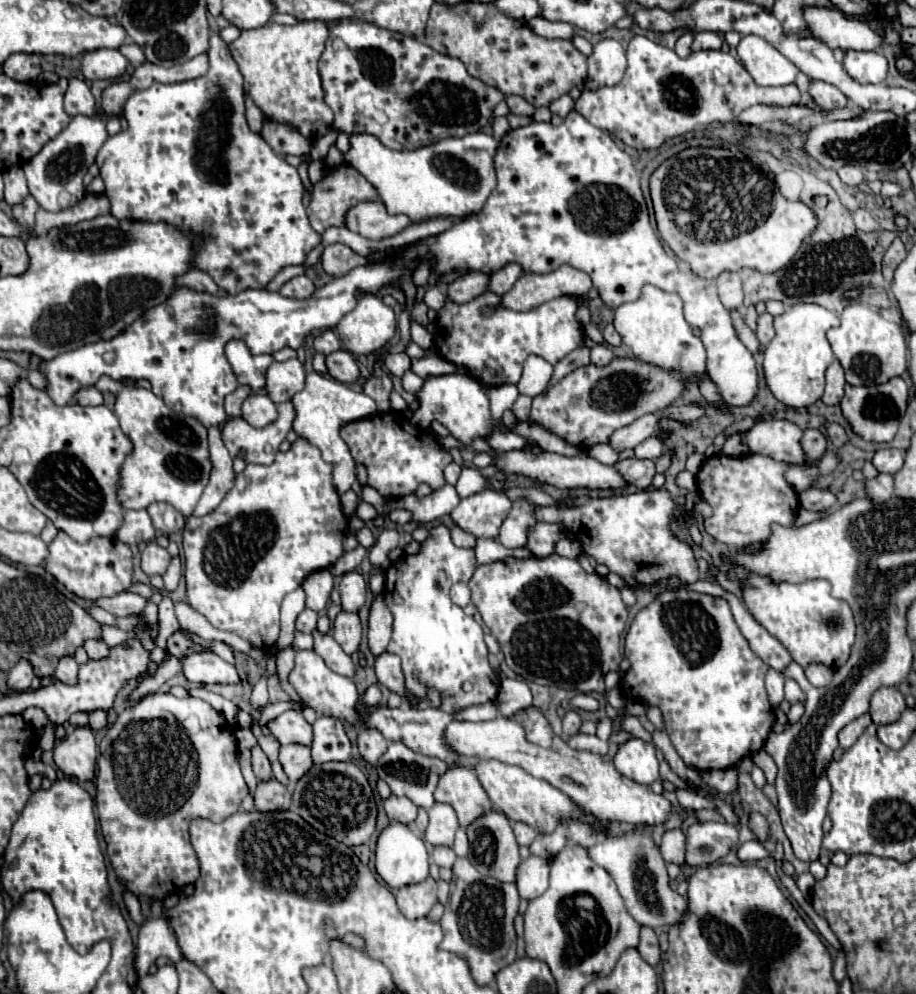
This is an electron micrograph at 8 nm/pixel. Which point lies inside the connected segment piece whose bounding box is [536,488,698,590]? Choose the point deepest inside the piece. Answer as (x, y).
(629, 534)

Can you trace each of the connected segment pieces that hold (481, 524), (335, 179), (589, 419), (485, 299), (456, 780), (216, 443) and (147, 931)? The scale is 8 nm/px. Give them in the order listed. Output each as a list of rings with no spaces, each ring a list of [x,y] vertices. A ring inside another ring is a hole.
[[[484,490],[460,500],[450,516],[458,528],[476,538],[496,538],[510,506],[512,500],[502,492]]]
[[[342,164],[342,166],[338,166],[338,170],[326,170],[322,182],[318,182],[314,186],[312,200],[306,210],[308,210],[308,218],[310,218],[312,228],[318,234],[322,234],[330,226],[344,226],[344,214],[348,212],[348,208],[356,206],[356,202],[376,200],[376,198],[378,198],[376,188],[360,172],[356,172],[352,166]]]
[[[614,358],[608,366],[582,366],[564,376],[550,390],[542,392],[532,402],[530,420],[552,434],[564,438],[572,446],[590,448],[598,442],[608,442],[612,432],[634,422],[636,418],[664,410],[684,390],[684,378],[666,372],[658,366],[644,364],[636,358]]]
[[[484,292],[466,304],[446,302],[436,320],[436,350],[448,362],[466,368],[466,372],[486,388],[518,384],[528,354],[538,354],[550,364],[556,364],[572,350],[584,346],[584,328],[576,320],[576,310],[578,302],[572,296],[554,298],[526,312],[498,310],[498,296],[492,292]],[[486,304],[496,306],[492,316],[480,314],[480,308]]]
[[[450,766],[440,778],[434,798],[436,802],[450,804],[456,810],[462,828],[468,828],[476,818],[492,810],[486,790],[480,786],[472,768],[466,766]]]
[[[212,426],[208,428],[208,442],[210,442],[210,460],[214,464],[210,482],[202,492],[200,502],[196,504],[196,510],[192,512],[194,516],[204,516],[216,510],[216,506],[222,502],[222,498],[232,490],[234,486],[234,470],[232,470],[232,456],[228,454],[220,428]]]
[[[146,918],[140,934],[138,934],[138,944],[136,944],[136,970],[138,976],[142,978],[150,964],[154,964],[160,956],[170,958],[170,962],[180,962],[182,952],[178,950],[176,936],[172,934],[172,928],[164,918]]]

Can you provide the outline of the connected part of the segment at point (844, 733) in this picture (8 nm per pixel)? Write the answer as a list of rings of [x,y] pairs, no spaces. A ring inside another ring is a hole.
[[[864,714],[864,716],[860,716],[860,718],[852,720],[848,726],[844,726],[844,728],[840,730],[840,734],[838,734],[839,744],[833,753],[833,759],[839,760],[842,754],[844,754],[844,750],[848,750],[870,724],[872,724],[870,714]]]

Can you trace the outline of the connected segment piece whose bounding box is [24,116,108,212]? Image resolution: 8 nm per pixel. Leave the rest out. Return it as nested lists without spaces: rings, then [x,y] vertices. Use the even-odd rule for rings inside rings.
[[[76,116],[72,122],[52,140],[48,142],[32,160],[24,164],[28,190],[32,198],[50,212],[66,210],[76,206],[84,198],[84,174],[88,166],[96,160],[96,154],[104,140],[108,138],[106,122],[94,120],[88,116]]]

